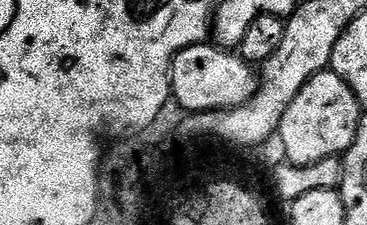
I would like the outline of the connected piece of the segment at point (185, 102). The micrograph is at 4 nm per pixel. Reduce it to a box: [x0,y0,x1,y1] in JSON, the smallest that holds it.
[168,42,258,114]

